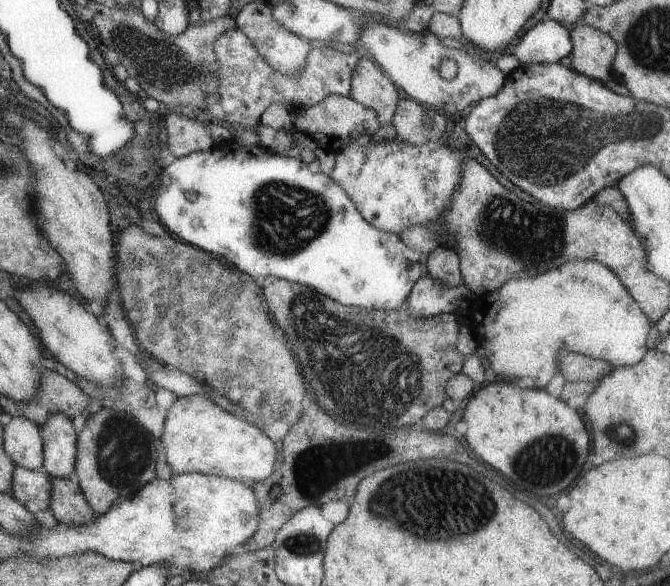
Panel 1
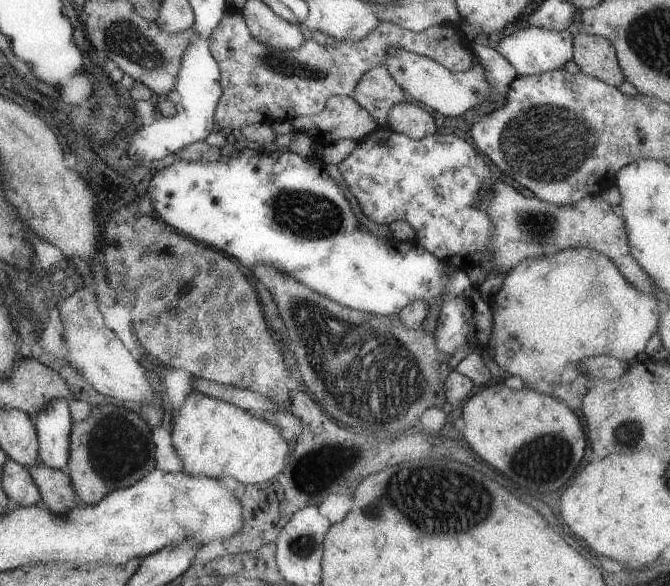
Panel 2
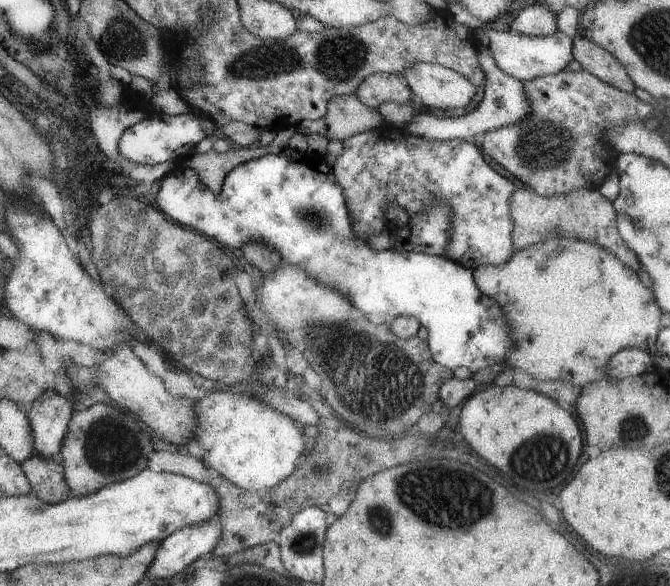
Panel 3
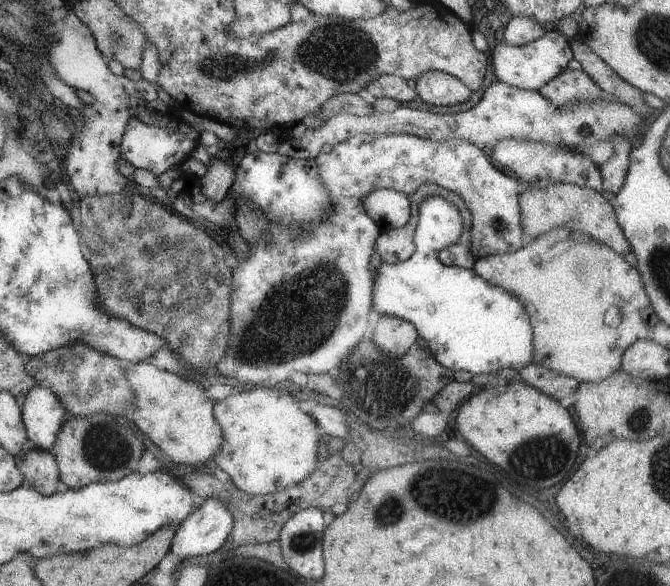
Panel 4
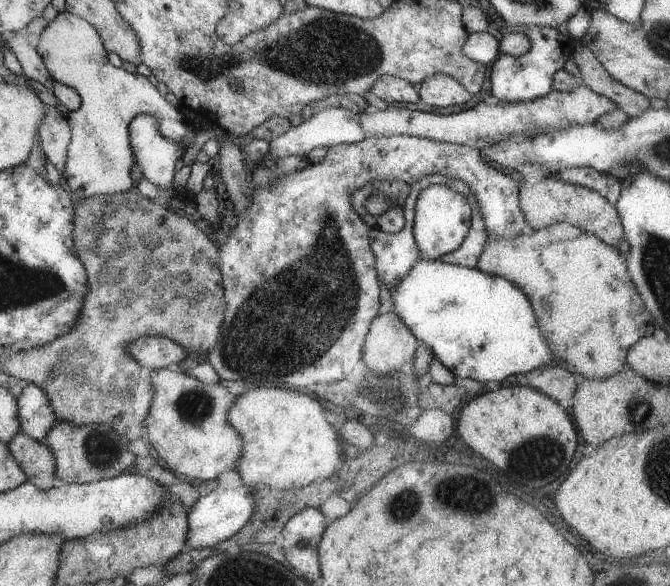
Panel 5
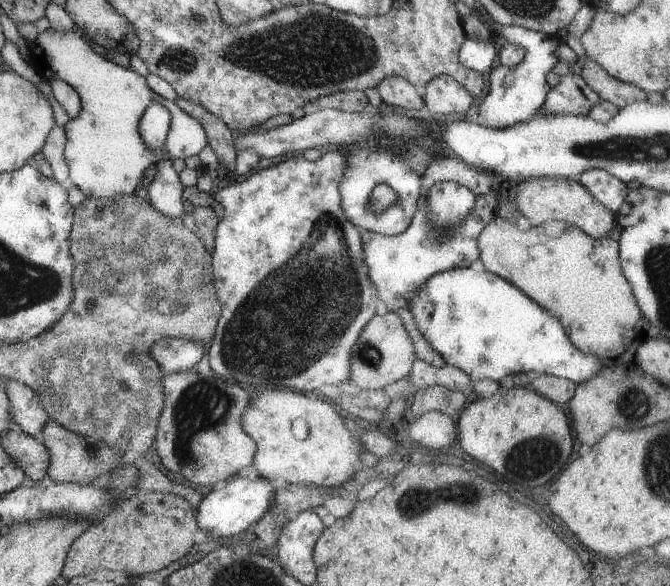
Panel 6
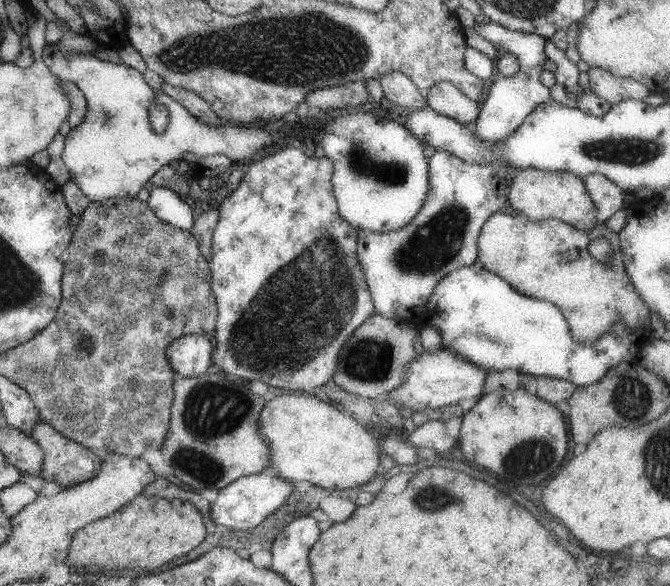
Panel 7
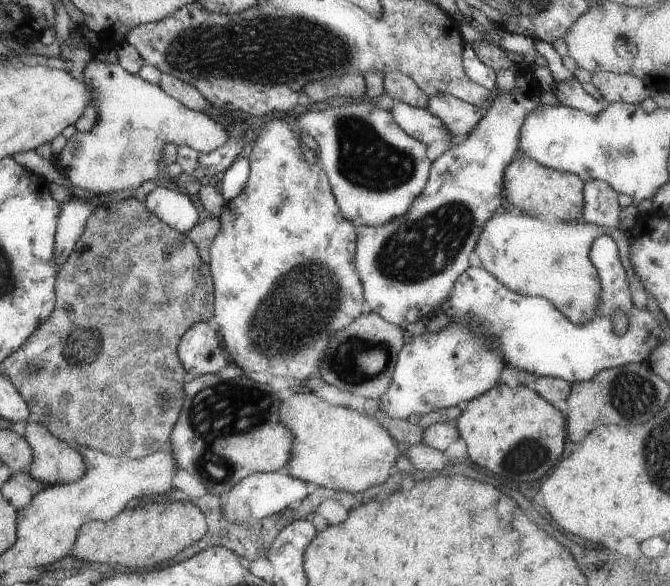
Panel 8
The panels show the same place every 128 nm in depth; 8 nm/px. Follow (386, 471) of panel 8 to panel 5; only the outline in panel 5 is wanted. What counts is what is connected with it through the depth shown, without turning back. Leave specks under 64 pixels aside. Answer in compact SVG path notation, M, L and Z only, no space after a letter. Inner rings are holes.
M271 385L252 386L234 398L229 410L226 410L226 421L237 431L241 439L241 452L234 462L233 470L245 486L256 485L257 489L294 489L309 484L311 481L326 479L341 463L339 452L344 444L335 429L325 420L321 404L295 389L272 387Z

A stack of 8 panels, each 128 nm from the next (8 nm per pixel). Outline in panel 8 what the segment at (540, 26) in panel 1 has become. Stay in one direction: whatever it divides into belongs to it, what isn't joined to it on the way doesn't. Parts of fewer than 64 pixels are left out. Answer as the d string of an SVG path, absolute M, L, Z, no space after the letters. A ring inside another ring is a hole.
M471 20L467 24L459 24L458 31L462 36L462 39L465 42L472 40L483 40L483 38L489 38L489 42L497 44L499 47L509 50L513 53L518 54L522 59L520 63L517 63L519 73L514 78L514 85L511 90L500 91L494 99L492 100L489 108L484 111L484 115L479 119L479 122L470 130L468 137L465 142L459 144L454 144L449 147L448 150L443 152L441 155L437 156L432 163L430 164L430 169L428 172L428 179L423 187L423 190L413 199L411 206L405 211L405 214L402 214L399 218L394 218L388 223L379 225L378 227L366 227L365 225L358 226L356 228L356 249L354 252L354 265L359 277L359 280L362 284L362 295L365 302L366 311L373 311L377 313L381 318L384 318L387 322L391 324L400 326L402 329L405 329L407 324L415 322L415 320L421 320L426 322L431 316L435 315L439 310L441 303L446 299L446 296L451 290L454 280L461 274L467 267L469 267L469 254L474 250L478 236L480 235L482 226L486 220L491 218L496 211L501 210L505 207L505 202L503 198L503 183L502 176L505 167L512 161L512 158L515 156L518 134L520 126L526 120L526 115L528 115L534 108L537 108L539 105L539 96L542 93L542 90L537 81L534 80L532 72L534 70L535 64L533 63L533 56L535 56L536 50L534 49L533 40L529 37L523 35L511 34L510 32L505 32L504 30L497 29L493 26L494 31L488 35L483 31L478 25Z

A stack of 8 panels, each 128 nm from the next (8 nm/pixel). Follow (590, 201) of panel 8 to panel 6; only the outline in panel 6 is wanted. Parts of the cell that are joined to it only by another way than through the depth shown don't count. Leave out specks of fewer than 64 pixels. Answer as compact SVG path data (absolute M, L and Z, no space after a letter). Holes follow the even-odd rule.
M603 169L584 170L575 179L613 214L616 214L628 191L622 180L611 176Z

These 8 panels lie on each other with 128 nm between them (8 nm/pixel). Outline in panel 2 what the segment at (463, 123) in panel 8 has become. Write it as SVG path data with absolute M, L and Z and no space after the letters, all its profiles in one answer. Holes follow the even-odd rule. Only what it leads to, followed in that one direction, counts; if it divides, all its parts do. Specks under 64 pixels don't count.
M389 47L386 50L384 67L397 86L405 90L411 98L421 102L423 106L429 106L441 121L448 122L463 114L468 108L476 104L491 103L494 99L485 69L482 70L480 62L476 59L468 69L452 73L432 58L397 47Z

